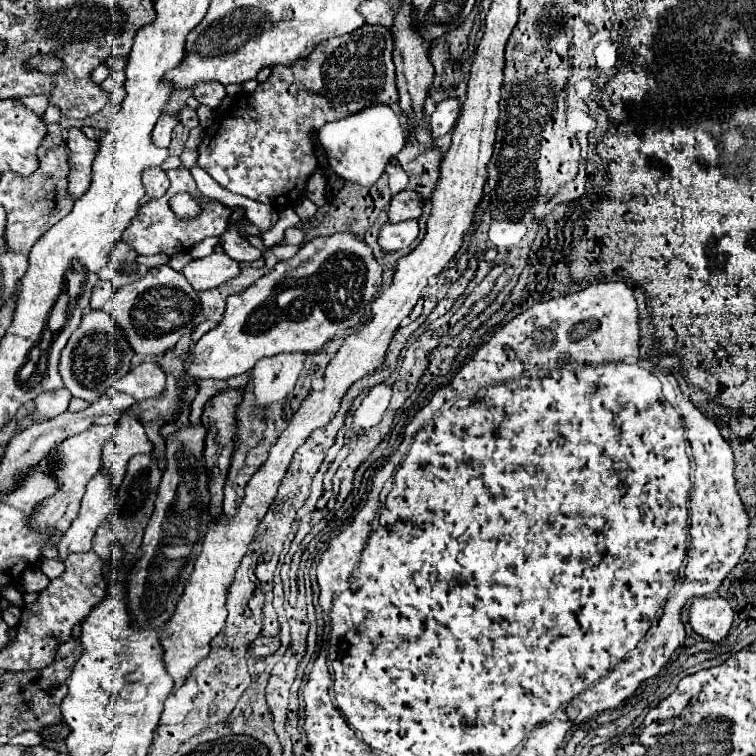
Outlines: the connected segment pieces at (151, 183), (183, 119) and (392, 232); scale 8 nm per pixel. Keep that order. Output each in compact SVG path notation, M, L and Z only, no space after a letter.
M146 168L142 174L142 184L144 184L146 196L152 200L152 198L164 196L170 180L162 168Z
M182 106L178 110L178 118L180 118L180 124L188 126L188 128L196 128L198 126L198 116L196 116L196 110L190 108L190 106Z
M404 220L400 224L388 222L382 226L378 242L386 252L392 252L392 250L408 248L416 240L418 234L420 234L418 220Z

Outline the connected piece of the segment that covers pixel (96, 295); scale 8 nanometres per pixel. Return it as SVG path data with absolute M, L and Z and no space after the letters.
M98 280L96 286L94 286L94 292L92 292L92 298L90 298L90 308L104 308L104 304L112 298L112 284L106 282L106 280Z

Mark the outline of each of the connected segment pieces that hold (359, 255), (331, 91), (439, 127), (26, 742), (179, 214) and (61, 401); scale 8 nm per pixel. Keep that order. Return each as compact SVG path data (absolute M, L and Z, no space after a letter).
M340 232L328 238L314 238L306 242L290 260L278 262L272 272L256 280L246 292L234 294L226 302L222 322L204 334L192 348L186 376L202 378L230 378L250 372L260 358L280 352L314 352L330 342L336 334L354 330L370 306L374 294L382 284L382 266L374 260L370 246L360 242L354 234Z
M364 24L352 34L320 42L304 60L292 66L276 66L266 82L258 84L252 94L240 94L232 100L234 112L222 112L220 122L206 128L200 142L198 164L226 190L242 194L250 200L270 204L274 208L296 206L306 196L306 182L318 168L318 154L314 148L314 134L328 122L342 120L368 104L398 100L394 62L392 62L392 34L384 26Z
M448 98L436 104L434 114L430 116L430 128L434 138L442 138L444 134L452 132L456 124L456 116L460 116L460 104L462 104L460 98Z
M20 732L20 734L16 734L16 736L10 740L10 744L26 746L26 748L30 748L30 746L38 746L40 742L42 742L42 738L40 738L38 732Z
M180 193L172 198L172 212L180 220L188 220L201 212L201 207L193 195Z
M60 388L60 390L54 390L54 392L44 392L44 394L40 394L40 396L34 400L36 412L20 422L20 424L22 424L20 430L28 428L30 424L36 424L36 422L40 422L40 420L48 420L48 418L54 418L54 416L66 412L70 398L72 398L72 394L70 394L66 388Z

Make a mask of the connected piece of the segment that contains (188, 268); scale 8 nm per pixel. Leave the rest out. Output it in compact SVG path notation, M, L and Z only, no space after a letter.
M212 252L206 258L192 260L184 266L182 274L192 284L194 290L212 290L240 274L240 264L232 260L228 254Z

